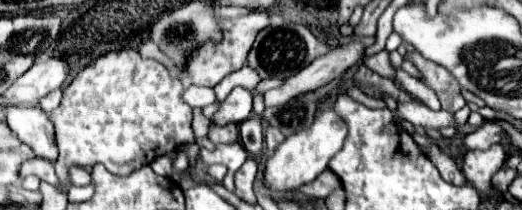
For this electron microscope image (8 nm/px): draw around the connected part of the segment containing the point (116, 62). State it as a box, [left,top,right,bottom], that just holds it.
[48,48,196,194]

